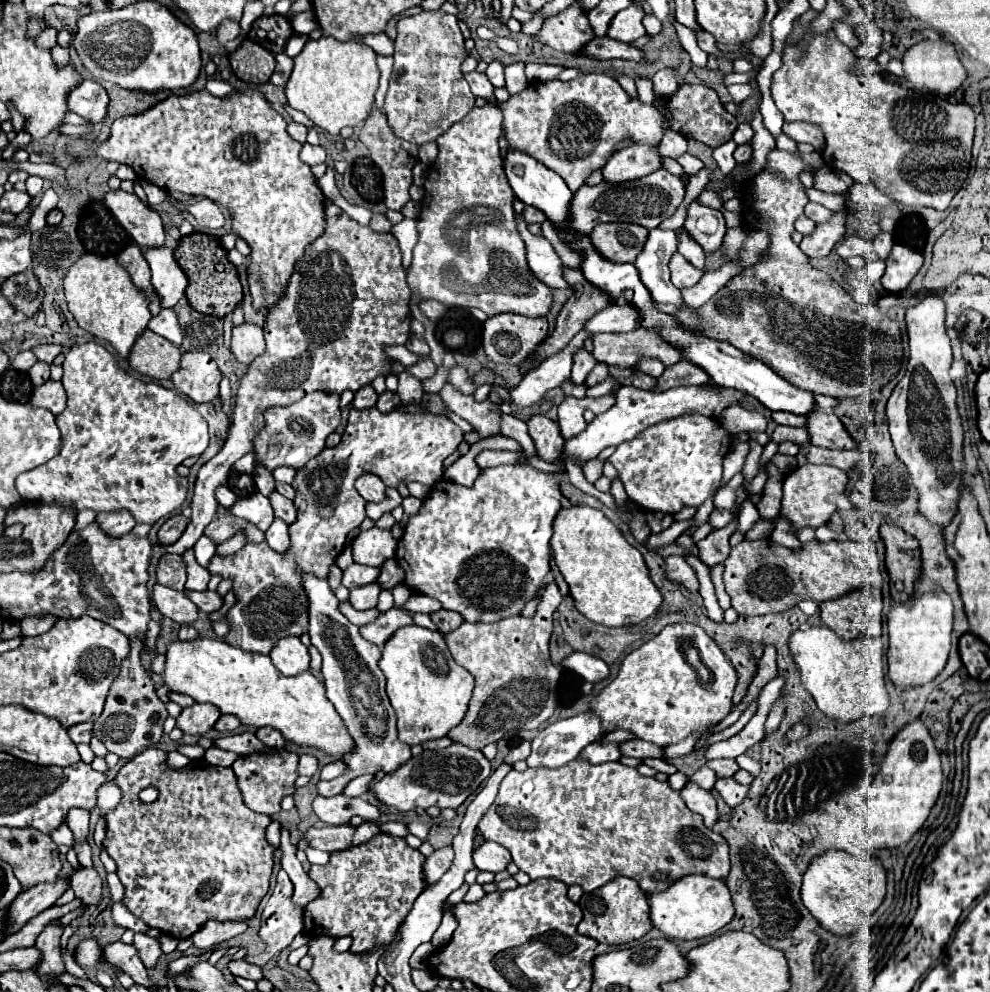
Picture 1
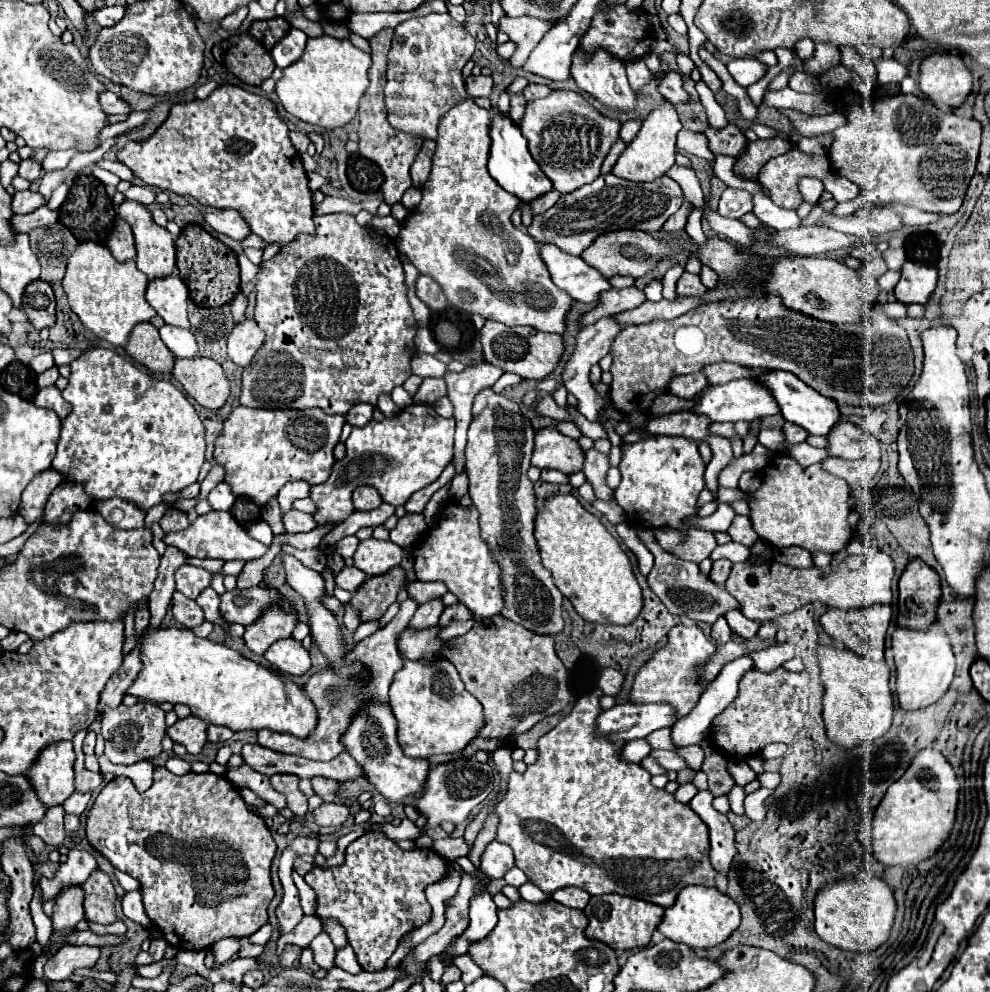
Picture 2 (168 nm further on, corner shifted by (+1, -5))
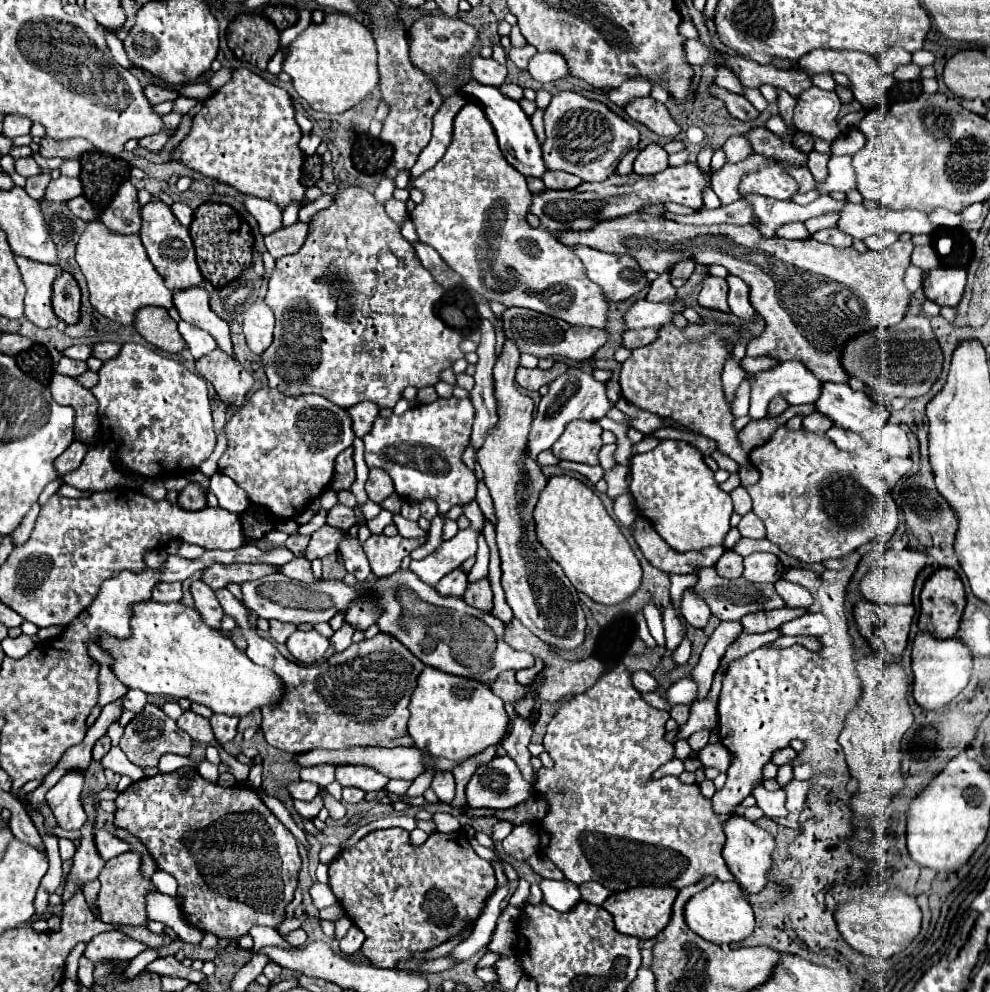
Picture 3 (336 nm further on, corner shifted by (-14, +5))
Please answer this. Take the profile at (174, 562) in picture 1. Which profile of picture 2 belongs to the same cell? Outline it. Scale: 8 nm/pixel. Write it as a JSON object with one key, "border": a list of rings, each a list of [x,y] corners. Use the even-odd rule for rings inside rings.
{"border":[[[185,563],[175,571],[175,583],[177,583],[175,589],[187,595],[189,599],[195,599],[205,587],[209,587],[209,579],[211,579],[209,571]]]}

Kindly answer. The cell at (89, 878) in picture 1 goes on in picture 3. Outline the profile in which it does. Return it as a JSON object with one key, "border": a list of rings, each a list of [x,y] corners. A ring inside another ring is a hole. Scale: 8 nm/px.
{"border":[[[128,851],[122,853],[110,861],[106,861],[104,869],[100,871],[100,895],[98,895],[98,907],[100,907],[100,919],[110,925],[132,925],[132,927],[146,927],[148,915],[146,915],[146,893],[156,891],[154,883],[142,875],[142,857],[140,853]]]}

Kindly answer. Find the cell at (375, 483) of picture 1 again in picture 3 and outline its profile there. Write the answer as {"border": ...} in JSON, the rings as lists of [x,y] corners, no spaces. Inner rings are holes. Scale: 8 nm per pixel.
{"border":[[[370,469],[370,477],[366,481],[366,495],[374,503],[382,503],[392,493],[394,493],[394,485],[390,475],[384,469]]]}

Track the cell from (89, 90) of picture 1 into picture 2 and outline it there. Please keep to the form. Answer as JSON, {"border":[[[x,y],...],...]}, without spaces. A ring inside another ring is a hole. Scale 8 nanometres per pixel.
{"border":[[[101,91],[99,93],[99,103],[103,107],[103,111],[109,115],[109,113],[129,113],[129,105],[123,103],[115,93],[111,91]]]}

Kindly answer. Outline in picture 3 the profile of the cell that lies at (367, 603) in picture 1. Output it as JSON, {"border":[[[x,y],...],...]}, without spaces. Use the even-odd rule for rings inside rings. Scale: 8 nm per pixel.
{"border":[[[344,623],[344,625],[330,637],[330,643],[332,643],[334,651],[340,653],[340,651],[344,651],[346,647],[350,647],[352,635],[354,635],[354,629],[352,629],[348,623]]]}

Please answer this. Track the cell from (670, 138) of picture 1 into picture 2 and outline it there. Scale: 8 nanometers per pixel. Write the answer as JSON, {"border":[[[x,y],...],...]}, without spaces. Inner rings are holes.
{"border":[[[681,129],[677,135],[677,151],[685,151],[685,153],[713,161],[713,153],[707,147],[707,139],[701,133],[693,133],[687,129]]]}

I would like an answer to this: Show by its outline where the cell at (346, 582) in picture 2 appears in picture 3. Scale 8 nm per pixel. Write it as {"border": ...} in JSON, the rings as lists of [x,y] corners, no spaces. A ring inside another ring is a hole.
{"border":[[[346,533],[342,537],[342,541],[338,543],[338,553],[344,559],[344,567],[348,573],[352,573],[356,577],[356,581],[366,581],[370,577],[370,565],[364,557],[364,551],[358,543],[356,537],[352,537],[350,533]]]}

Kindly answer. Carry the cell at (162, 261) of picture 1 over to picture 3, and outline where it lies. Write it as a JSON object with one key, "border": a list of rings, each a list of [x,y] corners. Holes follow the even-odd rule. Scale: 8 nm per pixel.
{"border":[[[204,287],[186,289],[184,293],[174,295],[174,307],[178,309],[180,317],[204,331],[208,331],[218,347],[226,351],[230,357],[234,357],[232,339],[230,339],[230,327],[224,319],[220,319],[208,305],[208,293]]]}

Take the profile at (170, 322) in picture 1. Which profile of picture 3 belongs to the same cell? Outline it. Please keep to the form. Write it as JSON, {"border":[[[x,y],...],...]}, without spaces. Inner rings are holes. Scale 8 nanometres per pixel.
{"border":[[[180,321],[178,329],[180,329],[180,335],[184,337],[184,341],[186,341],[186,345],[188,345],[188,349],[190,349],[194,359],[198,359],[202,355],[208,355],[210,351],[214,351],[218,347],[214,337],[210,337],[204,329],[200,329],[196,325]]]}

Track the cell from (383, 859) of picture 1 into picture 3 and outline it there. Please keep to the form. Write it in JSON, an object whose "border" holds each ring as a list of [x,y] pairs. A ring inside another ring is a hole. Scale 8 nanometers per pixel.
{"border":[[[378,829],[362,837],[354,847],[342,851],[330,863],[330,889],[342,905],[344,913],[352,919],[356,927],[362,929],[366,941],[362,953],[380,967],[394,969],[396,961],[412,957],[416,951],[434,949],[454,937],[464,929],[474,925],[486,907],[486,899],[496,887],[494,869],[486,859],[480,859],[468,843],[464,831],[454,833],[432,833],[428,841],[414,847],[404,829]]]}

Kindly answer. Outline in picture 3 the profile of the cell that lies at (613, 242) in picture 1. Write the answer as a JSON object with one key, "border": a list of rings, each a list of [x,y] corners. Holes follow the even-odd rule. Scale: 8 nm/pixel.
{"border":[[[630,213],[630,215],[624,215],[624,217],[616,217],[616,219],[608,219],[608,221],[600,221],[598,225],[594,225],[592,229],[586,229],[586,231],[566,231],[566,233],[560,233],[558,235],[558,241],[566,247],[576,247],[576,245],[584,245],[584,247],[590,247],[590,249],[598,249],[598,251],[604,251],[604,253],[614,253],[614,255],[632,255],[640,261],[640,265],[646,269],[646,271],[656,271],[656,273],[664,273],[670,265],[676,265],[678,261],[686,259],[686,257],[694,257],[698,263],[718,263],[718,265],[724,265],[732,275],[740,277],[744,283],[748,283],[750,287],[750,301],[754,305],[754,309],[764,317],[766,321],[766,329],[762,335],[754,338],[747,346],[747,357],[760,357],[760,355],[768,355],[768,357],[774,357],[778,361],[788,361],[788,359],[796,359],[800,361],[802,365],[806,365],[812,373],[816,373],[816,377],[820,377],[822,381],[830,381],[830,383],[840,383],[840,381],[850,381],[850,375],[844,371],[842,363],[840,363],[840,357],[842,357],[842,351],[844,351],[844,345],[852,339],[852,337],[858,337],[860,333],[864,331],[872,331],[872,329],[886,329],[886,327],[892,327],[892,325],[898,325],[904,315],[906,315],[906,309],[908,309],[908,303],[910,303],[910,291],[906,289],[904,285],[904,273],[906,269],[910,267],[910,255],[912,255],[912,249],[914,249],[914,243],[912,241],[896,241],[892,247],[884,249],[884,251],[856,251],[856,249],[840,249],[840,247],[834,247],[834,245],[824,245],[824,243],[818,243],[816,239],[808,237],[808,239],[802,239],[802,241],[788,241],[788,239],[780,239],[780,237],[774,237],[774,239],[762,239],[760,233],[756,233],[756,227],[752,225],[704,225],[704,227],[696,227],[696,225],[680,225],[680,223],[674,223],[674,221],[668,221],[668,219],[662,219],[662,217],[648,217],[644,213]]]}

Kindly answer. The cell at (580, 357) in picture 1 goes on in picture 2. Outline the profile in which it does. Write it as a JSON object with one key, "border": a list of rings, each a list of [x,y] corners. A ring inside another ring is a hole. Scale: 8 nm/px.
{"border":[[[568,405],[568,410],[573,417],[573,423],[576,424],[581,432],[592,440],[607,439],[607,433],[603,426],[597,422],[588,421],[578,410],[576,406]]]}

